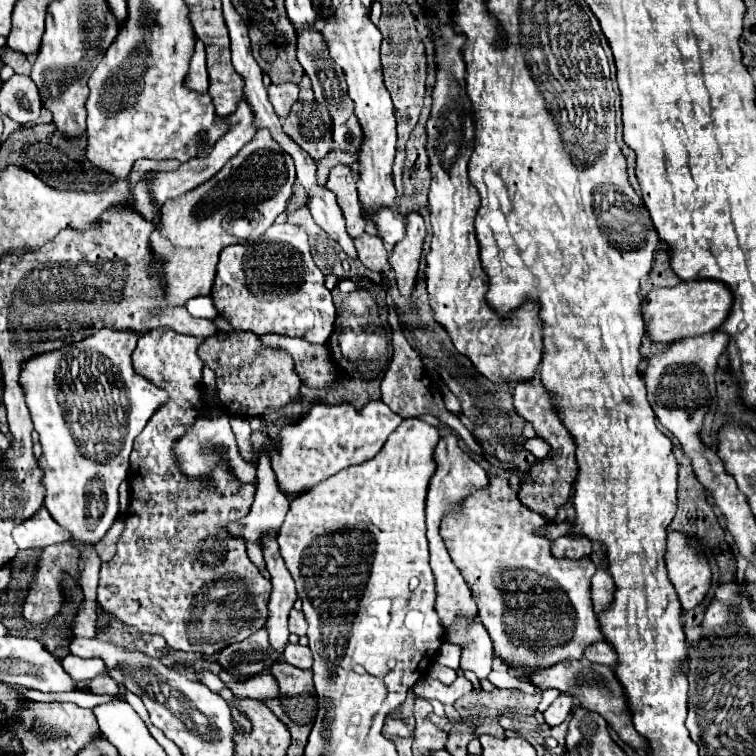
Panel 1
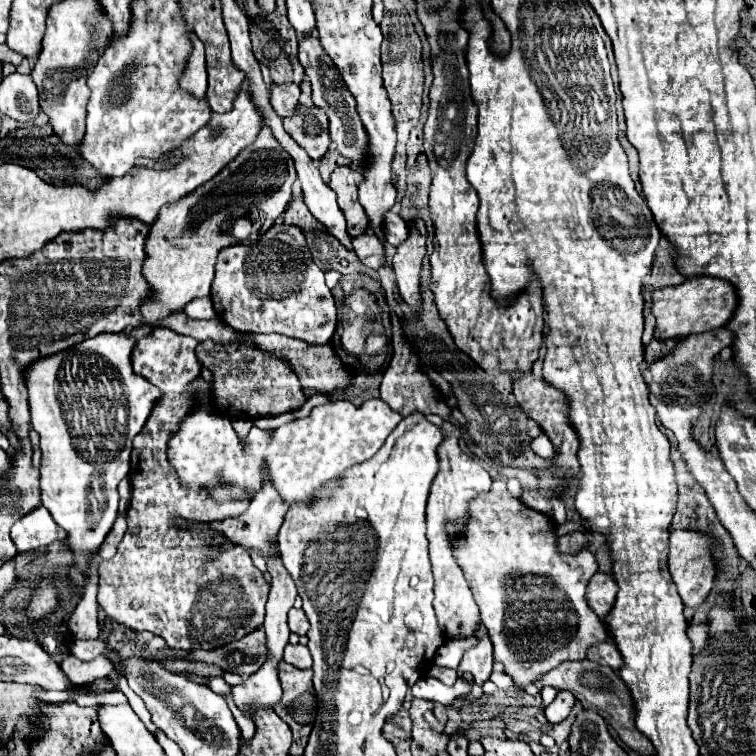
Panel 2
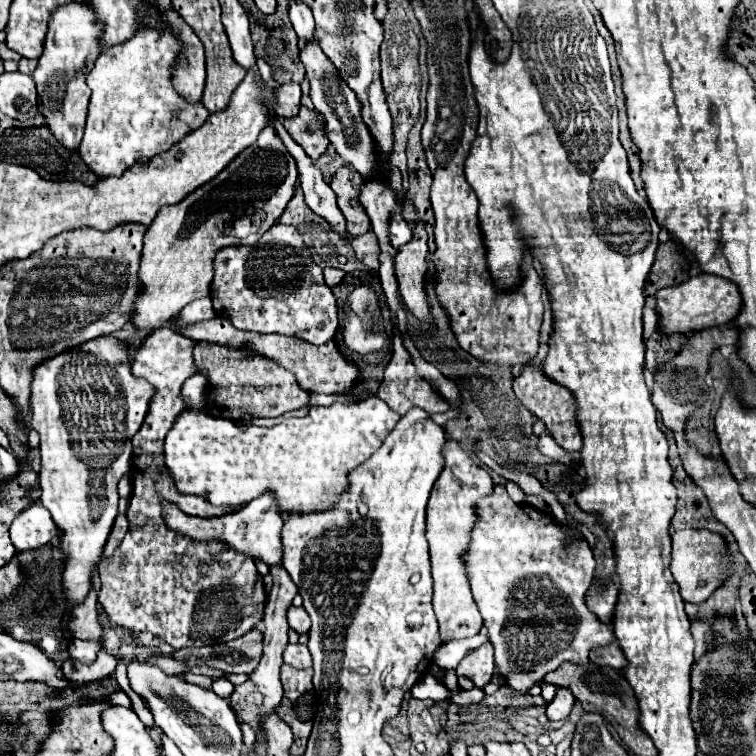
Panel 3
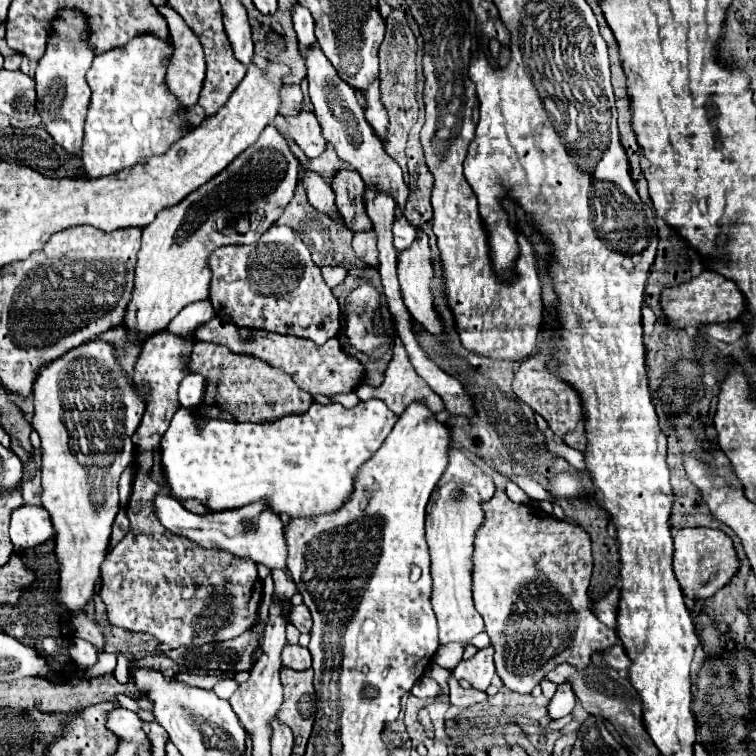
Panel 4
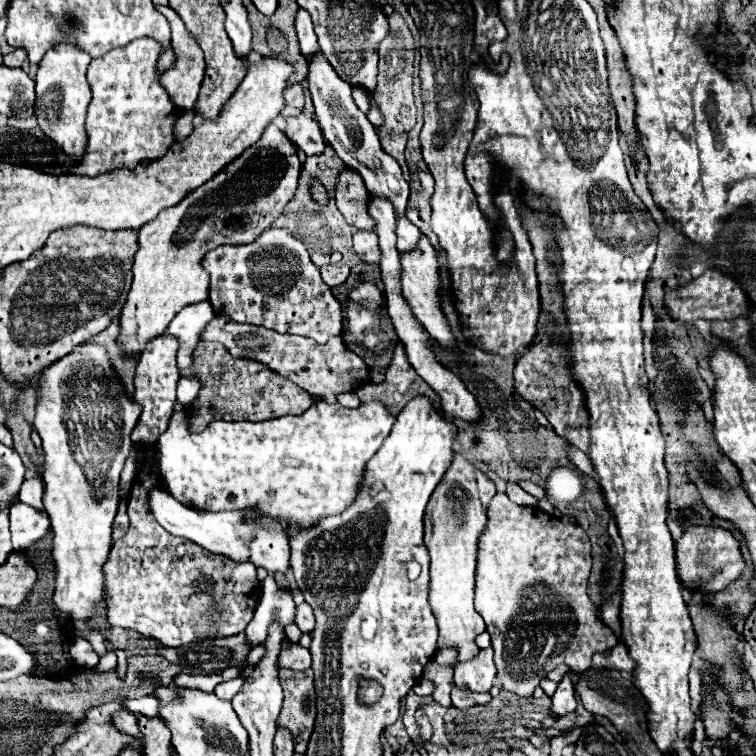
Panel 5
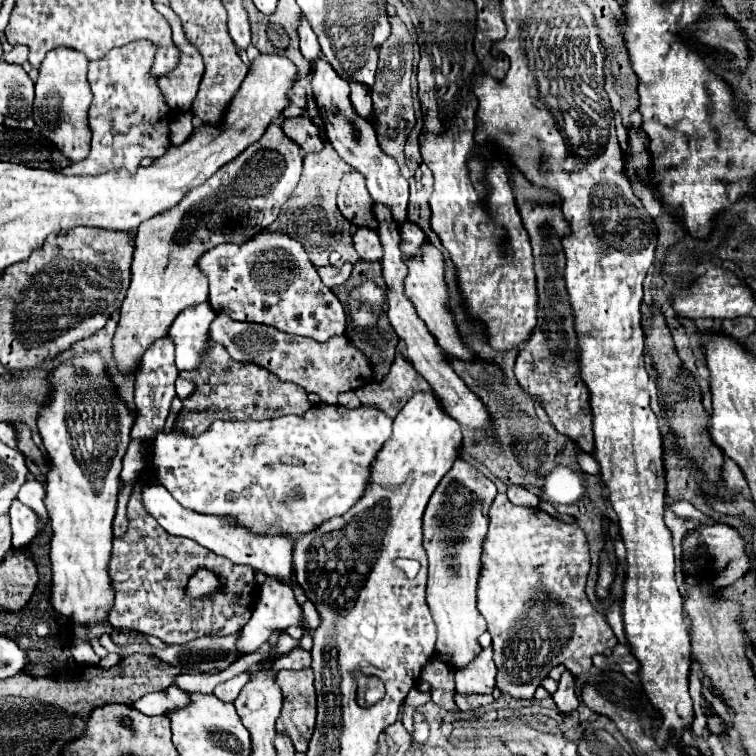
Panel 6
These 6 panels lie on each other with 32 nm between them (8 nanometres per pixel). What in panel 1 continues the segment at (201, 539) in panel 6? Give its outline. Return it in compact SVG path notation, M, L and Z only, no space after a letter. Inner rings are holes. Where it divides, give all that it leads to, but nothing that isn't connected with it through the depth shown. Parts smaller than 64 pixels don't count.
M264 446L264 456L258 462L258 484L256 484L256 498L248 516L240 522L228 524L228 532L232 536L240 536L244 542L262 544L264 532L278 530L284 522L288 512L288 498L280 492L276 484L276 474L272 472L272 464L268 460L268 448Z

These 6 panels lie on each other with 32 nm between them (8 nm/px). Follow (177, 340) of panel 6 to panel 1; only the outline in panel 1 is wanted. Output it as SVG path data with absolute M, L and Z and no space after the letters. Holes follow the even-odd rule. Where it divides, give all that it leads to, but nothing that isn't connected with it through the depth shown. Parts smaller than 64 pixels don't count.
M198 296L196 300L190 300L188 304L186 304L186 308L188 308L188 312L192 314L192 316L196 316L196 318L216 318L218 316L218 312L216 312L216 308L212 306L212 298L210 296Z

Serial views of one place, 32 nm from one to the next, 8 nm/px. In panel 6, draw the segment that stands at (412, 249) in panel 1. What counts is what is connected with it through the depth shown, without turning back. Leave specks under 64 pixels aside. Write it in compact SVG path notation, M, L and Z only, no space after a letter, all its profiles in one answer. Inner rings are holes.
M430 242L424 244L424 248L420 250L420 256L406 256L404 258L408 264L408 276L406 276L406 284L404 284L404 294L408 296L408 300L412 300L420 320L426 324L426 328L430 330L430 334L436 338L438 346L446 352L450 352L452 356L470 362L472 360L472 352L464 346L464 342L458 338L456 334L456 326L454 320L446 308L448 302L448 292L446 292L446 282L444 282L444 260L438 248L434 248Z

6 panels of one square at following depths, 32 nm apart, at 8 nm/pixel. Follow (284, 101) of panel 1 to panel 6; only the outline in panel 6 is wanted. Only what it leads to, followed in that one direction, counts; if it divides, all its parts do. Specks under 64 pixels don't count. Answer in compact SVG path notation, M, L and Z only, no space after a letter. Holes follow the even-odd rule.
M300 82L288 92L288 100L290 100L290 106L286 108L288 116L300 116L306 106L306 90L302 88Z

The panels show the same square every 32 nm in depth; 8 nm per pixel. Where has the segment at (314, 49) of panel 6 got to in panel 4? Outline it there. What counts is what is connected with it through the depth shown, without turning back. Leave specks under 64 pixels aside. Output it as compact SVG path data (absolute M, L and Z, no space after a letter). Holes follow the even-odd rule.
M294 4L294 8L292 8L292 22L294 22L294 30L298 34L300 48L306 52L310 46L316 44L312 14L302 4Z

